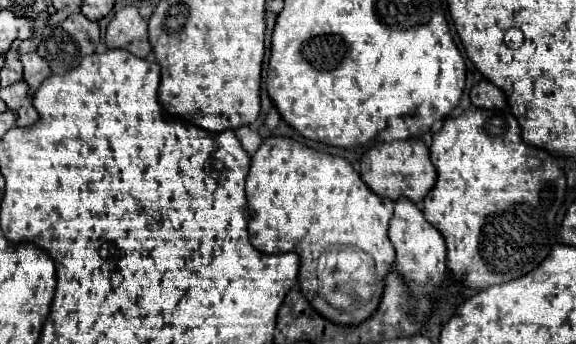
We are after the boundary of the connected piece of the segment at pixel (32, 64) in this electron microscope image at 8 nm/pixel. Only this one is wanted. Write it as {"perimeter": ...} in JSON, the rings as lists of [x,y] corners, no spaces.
{"perimeter":[[[37,53],[21,55],[21,63],[25,67],[25,81],[29,85],[29,95],[33,97],[35,91],[39,89],[39,85],[51,75],[51,69],[49,69],[47,61],[43,61]]]}

